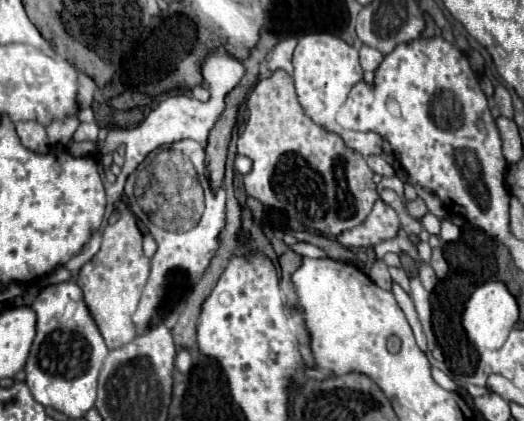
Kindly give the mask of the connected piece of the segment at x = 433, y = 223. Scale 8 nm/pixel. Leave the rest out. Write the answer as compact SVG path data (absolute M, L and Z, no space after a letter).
M427 212L427 214L421 218L421 224L423 224L423 228L425 228L429 234L439 234L441 220L445 220L445 218L437 218L437 216L433 216L431 212Z

